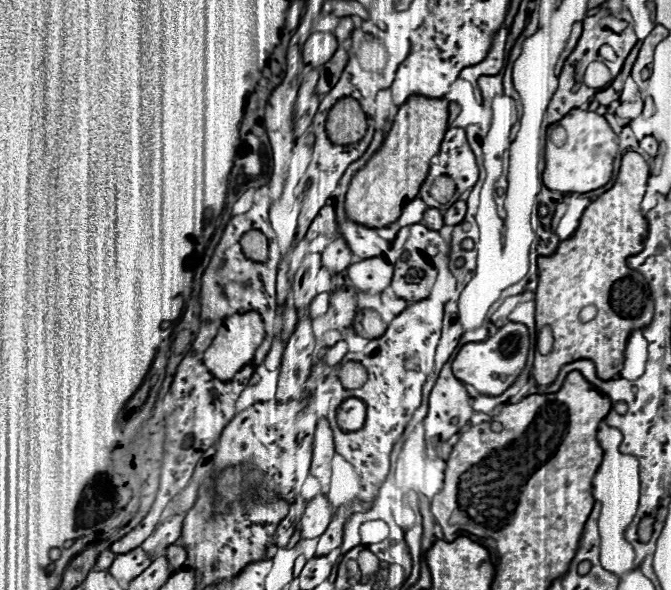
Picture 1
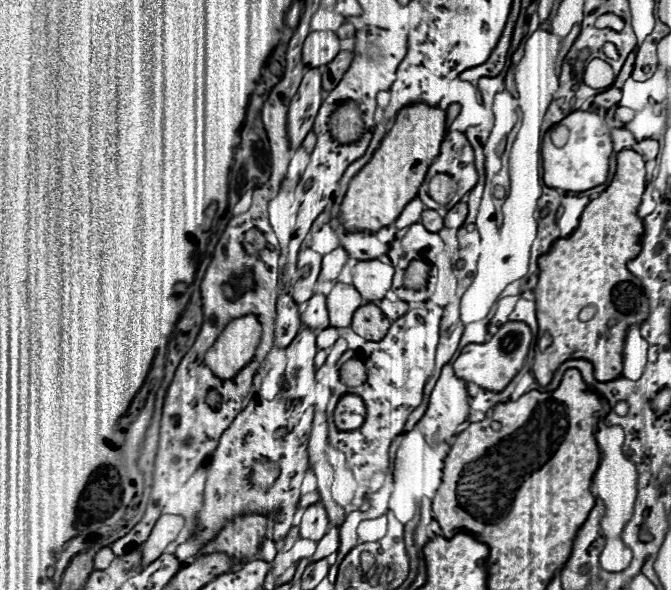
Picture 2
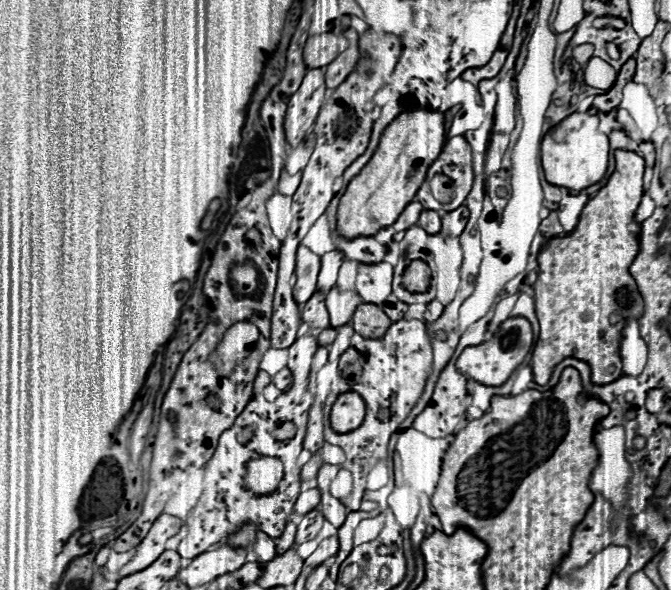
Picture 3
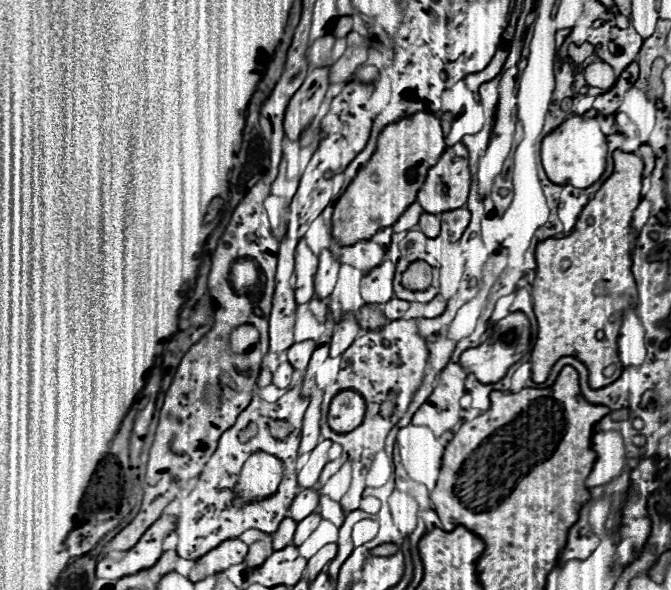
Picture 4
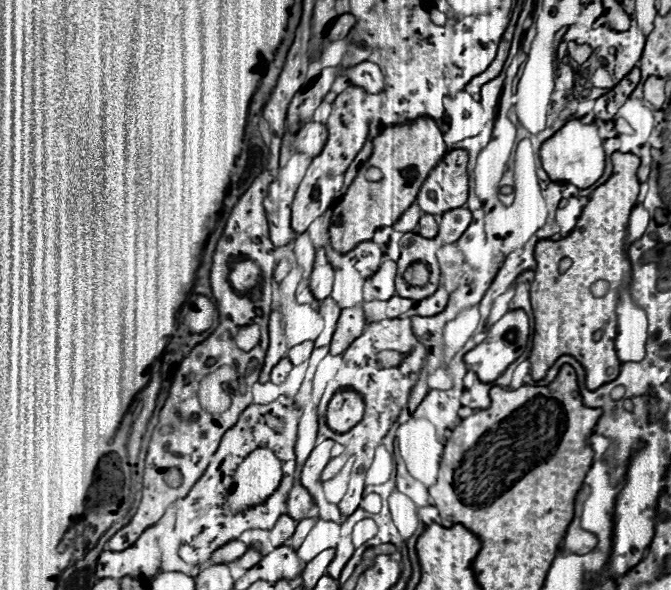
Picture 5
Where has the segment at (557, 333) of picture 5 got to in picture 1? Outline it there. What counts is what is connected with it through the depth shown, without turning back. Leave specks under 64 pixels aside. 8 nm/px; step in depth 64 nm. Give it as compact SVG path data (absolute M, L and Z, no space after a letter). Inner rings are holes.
M624 152L614 186L584 210L576 232L568 240L562 240L554 254L538 258L540 282L536 288L536 326L538 328L550 326L554 332L552 352L546 356L538 354L534 360L532 374L540 386L552 384L556 380L558 370L564 364L574 362L574 360L592 360L596 364L598 378L602 378L602 380L616 378L622 370L624 348L626 348L626 340L628 340L630 332L644 328L652 320L654 304L648 296L646 280L638 272L632 272L626 264L626 260L630 256L638 254L644 248L644 240L648 234L646 218L640 214L640 202L646 192L648 176L650 176L648 164L644 162L644 158L638 152ZM590 304L594 304L598 308L598 316L590 322L580 322L580 318L578 318L580 310Z

